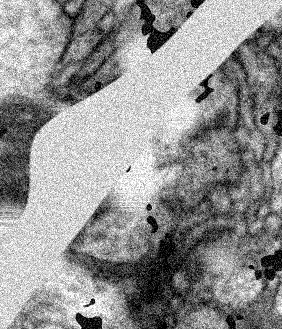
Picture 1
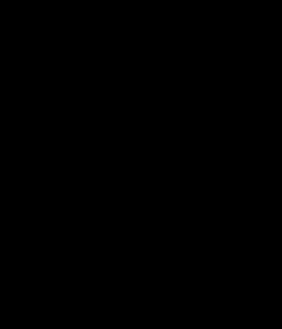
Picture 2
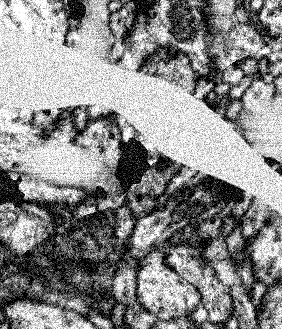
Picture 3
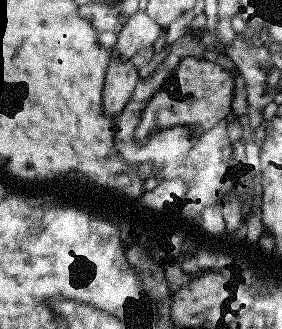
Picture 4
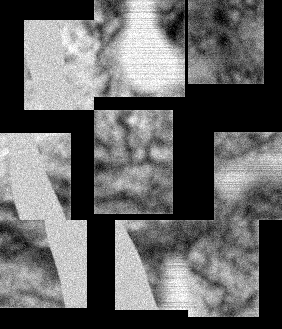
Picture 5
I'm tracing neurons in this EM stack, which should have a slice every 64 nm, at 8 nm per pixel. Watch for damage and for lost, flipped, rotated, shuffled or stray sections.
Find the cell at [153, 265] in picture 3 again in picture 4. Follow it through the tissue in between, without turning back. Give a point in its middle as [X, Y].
[204, 300]

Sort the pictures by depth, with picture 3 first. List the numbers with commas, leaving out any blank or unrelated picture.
3, 5, 1, 4

